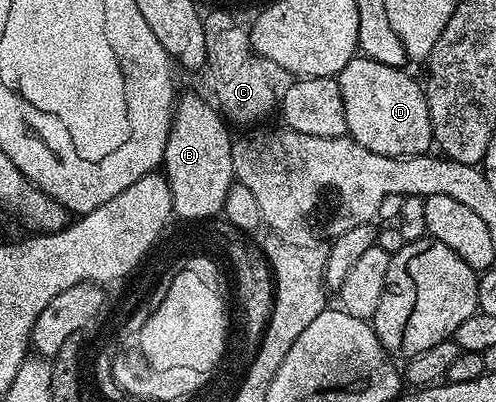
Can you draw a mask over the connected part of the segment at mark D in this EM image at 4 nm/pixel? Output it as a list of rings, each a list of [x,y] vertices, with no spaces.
[[[359,54],[350,60],[338,74],[341,86],[341,102],[345,102],[345,122],[347,135],[356,140],[365,149],[386,156],[426,156],[432,151],[433,137],[427,94],[422,83],[419,84],[403,68],[385,66],[381,62],[371,60]]]

